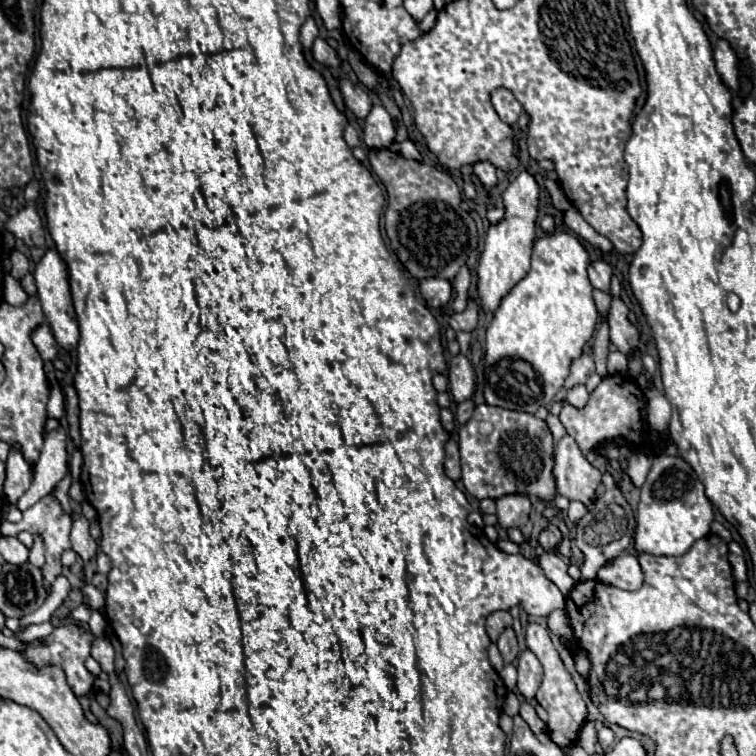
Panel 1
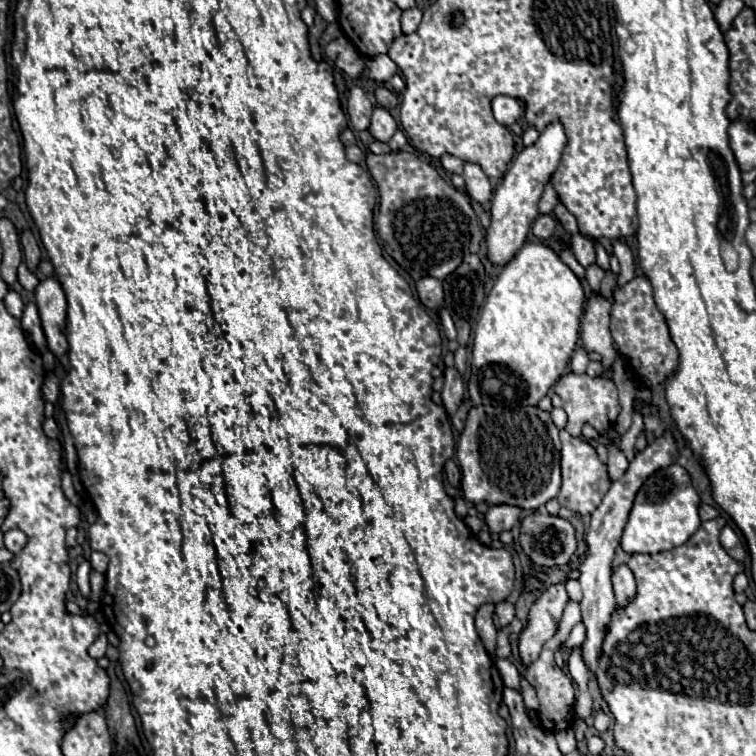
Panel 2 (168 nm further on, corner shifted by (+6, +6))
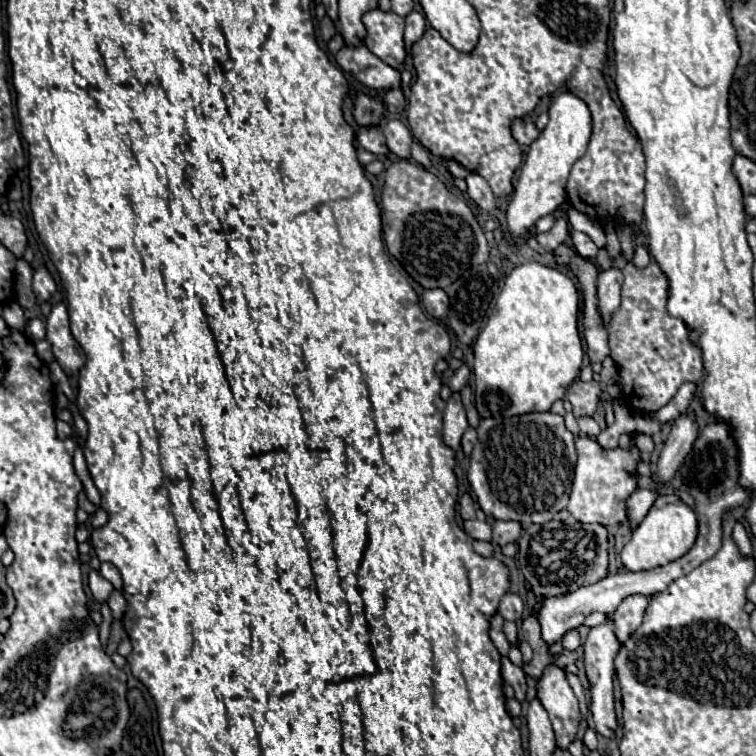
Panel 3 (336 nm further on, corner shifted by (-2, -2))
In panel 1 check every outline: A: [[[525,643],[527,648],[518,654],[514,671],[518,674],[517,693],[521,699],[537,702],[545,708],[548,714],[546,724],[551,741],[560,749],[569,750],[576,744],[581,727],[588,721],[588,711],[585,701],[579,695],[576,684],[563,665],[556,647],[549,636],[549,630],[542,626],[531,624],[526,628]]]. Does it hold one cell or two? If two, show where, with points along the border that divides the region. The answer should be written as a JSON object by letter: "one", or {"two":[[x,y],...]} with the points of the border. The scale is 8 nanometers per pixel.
{"A":{"two":[[527,648],[536,656],[543,670],[542,679],[533,697],[534,700]]}}

